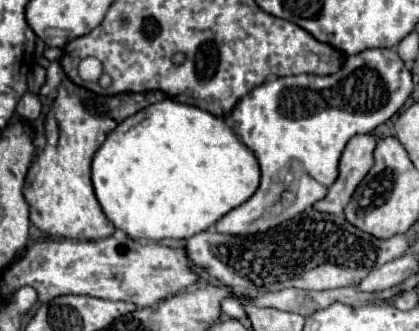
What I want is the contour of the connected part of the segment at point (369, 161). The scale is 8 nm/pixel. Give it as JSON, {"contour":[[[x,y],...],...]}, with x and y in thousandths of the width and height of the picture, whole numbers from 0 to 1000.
{"contour":[[[857,405],[828,429],[809,477],[809,532],[785,562],[780,592],[752,616],[752,634],[785,647],[814,647],[823,634],[852,556],[890,502],[890,453],[895,411],[885,405]]]}

